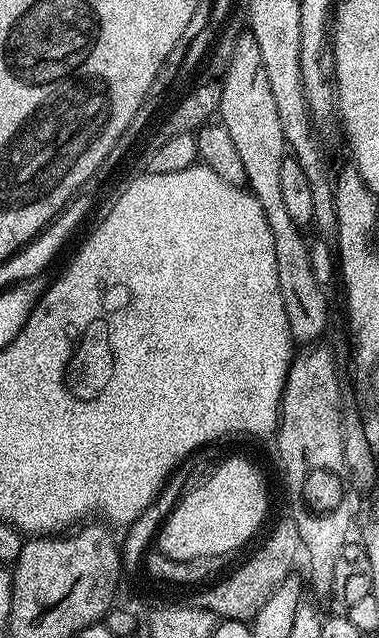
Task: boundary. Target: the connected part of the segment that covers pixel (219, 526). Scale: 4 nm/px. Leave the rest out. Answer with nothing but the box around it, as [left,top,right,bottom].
[157,457,267,559]

